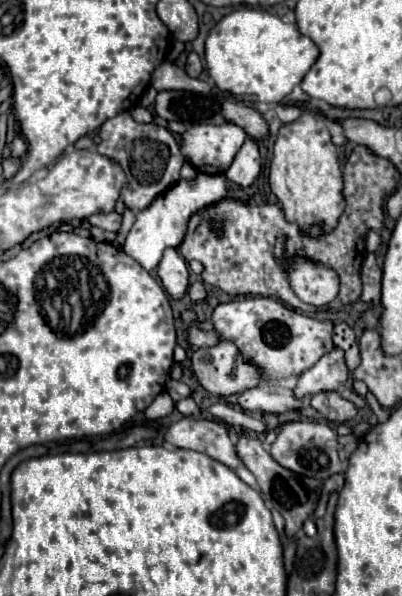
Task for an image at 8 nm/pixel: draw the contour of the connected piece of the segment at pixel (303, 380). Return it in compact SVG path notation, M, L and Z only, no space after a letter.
M340 348L328 352L310 370L302 372L298 384L294 386L294 398L306 398L318 392L336 392L348 378L348 368L344 364L344 352Z

